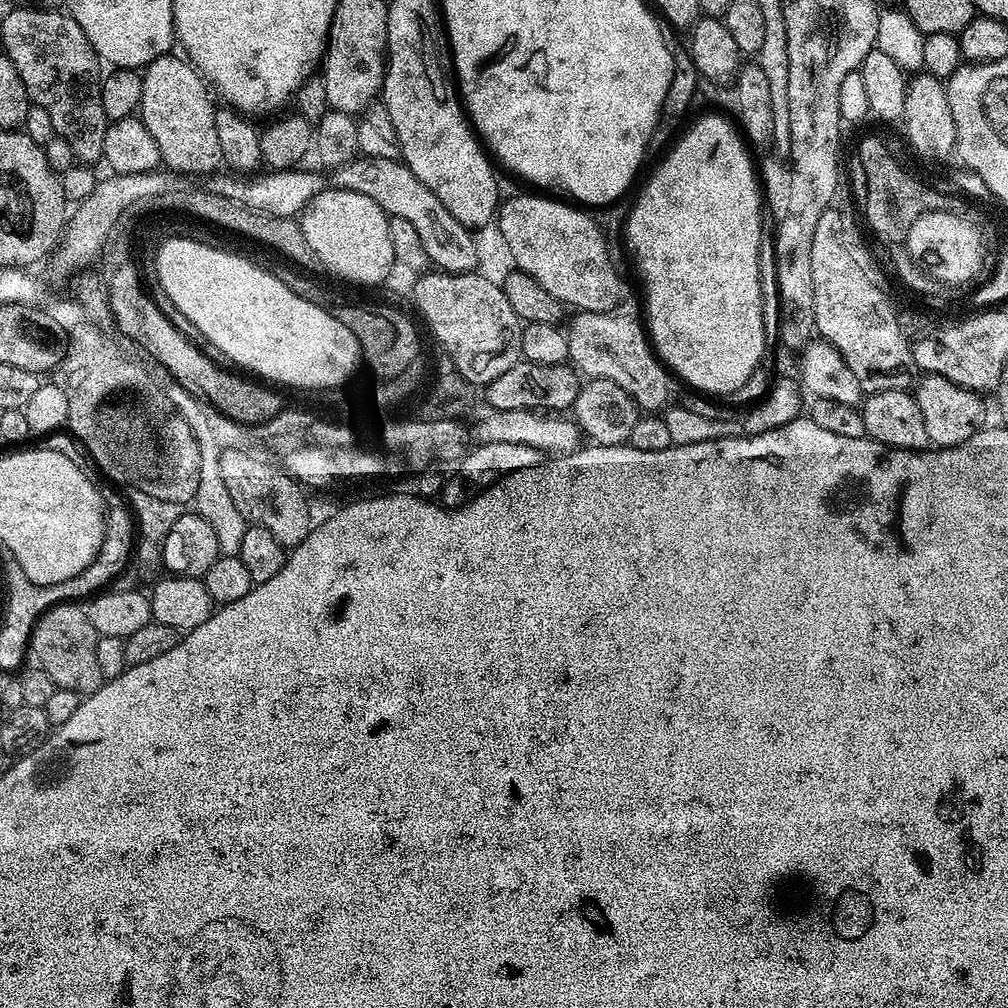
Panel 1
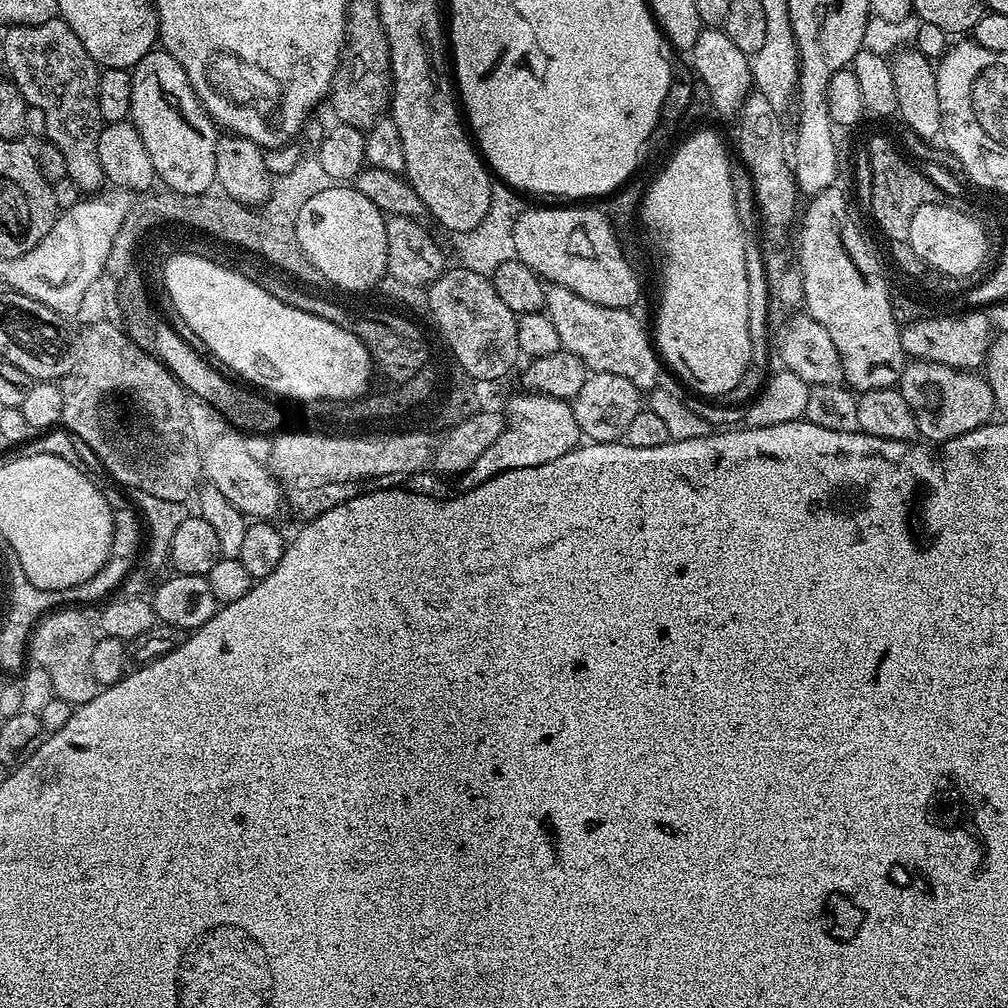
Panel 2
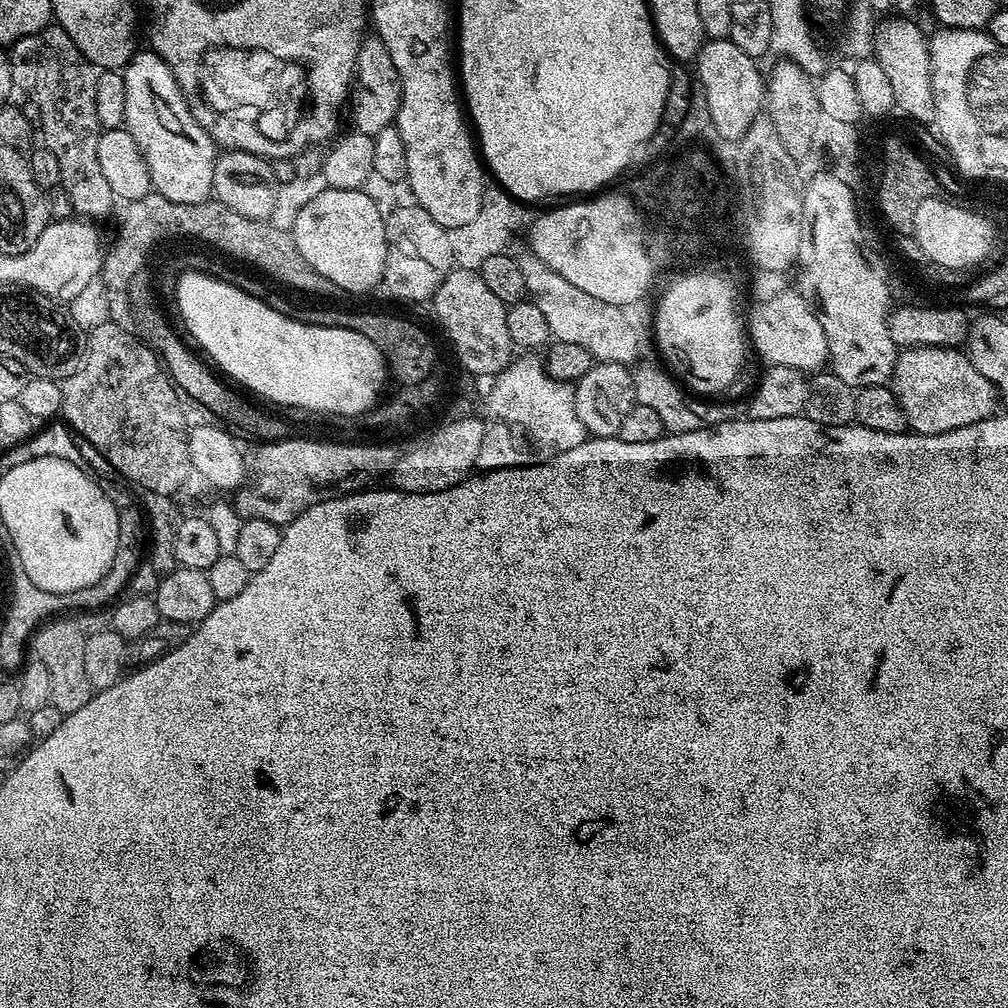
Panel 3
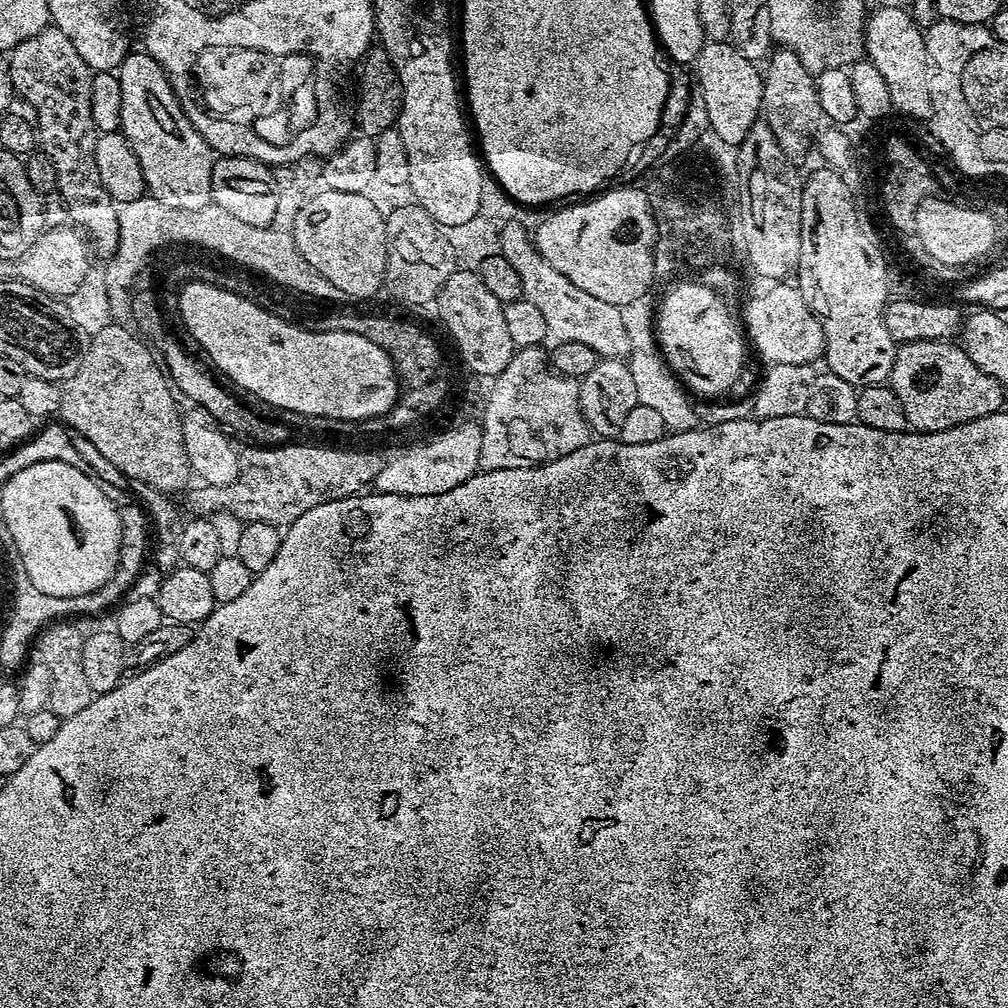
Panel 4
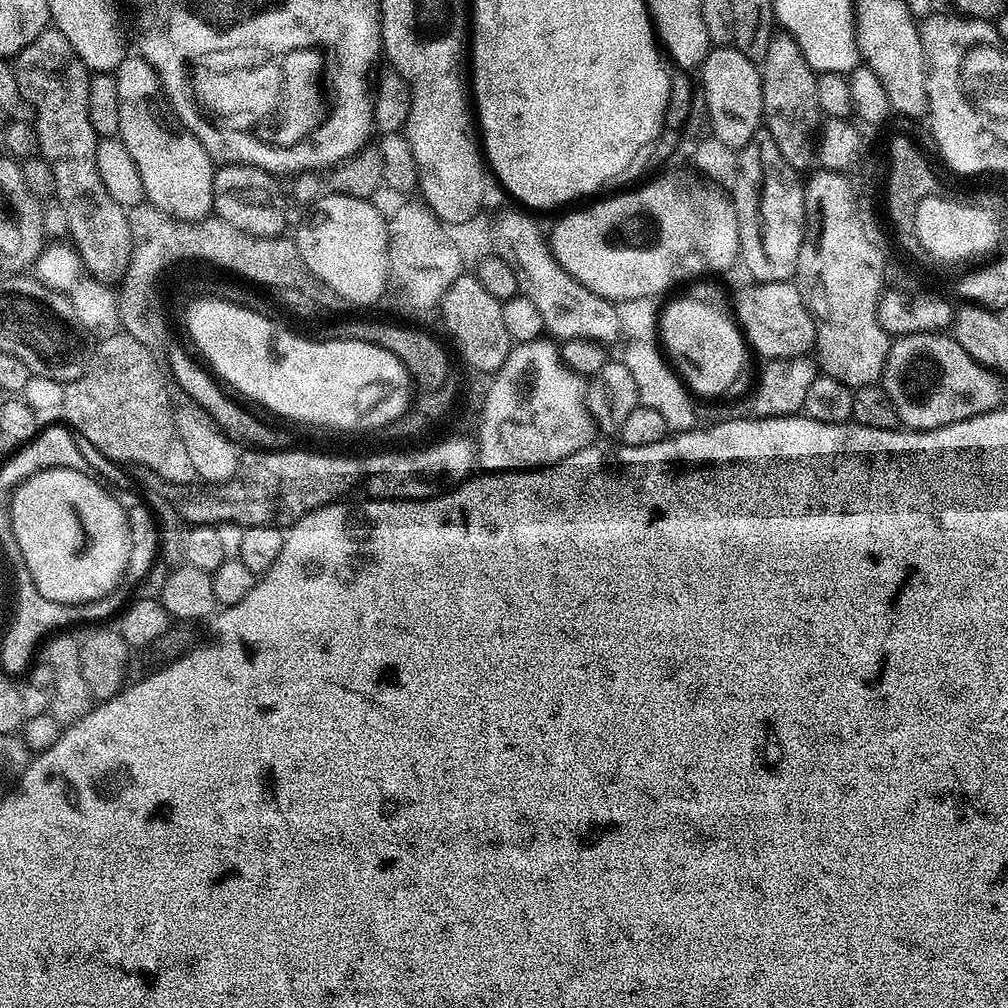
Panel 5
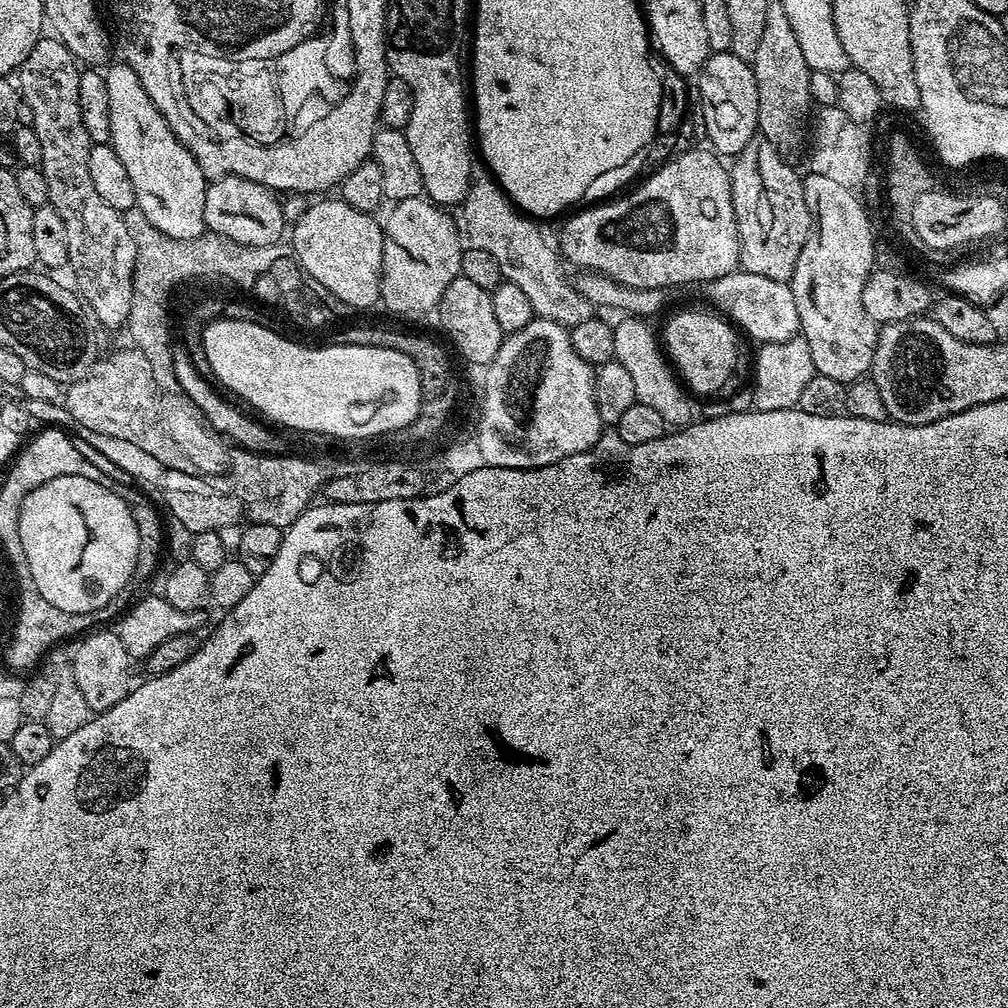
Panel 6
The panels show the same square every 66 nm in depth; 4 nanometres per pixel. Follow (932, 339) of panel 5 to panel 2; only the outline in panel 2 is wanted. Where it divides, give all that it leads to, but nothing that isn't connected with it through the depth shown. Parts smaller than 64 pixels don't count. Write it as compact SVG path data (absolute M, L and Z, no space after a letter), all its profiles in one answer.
M912 360L905 363L898 385L902 398L914 410L917 433L925 441L939 442L958 438L980 428L993 419L996 412L994 394L983 375L963 368L951 368L942 362Z

